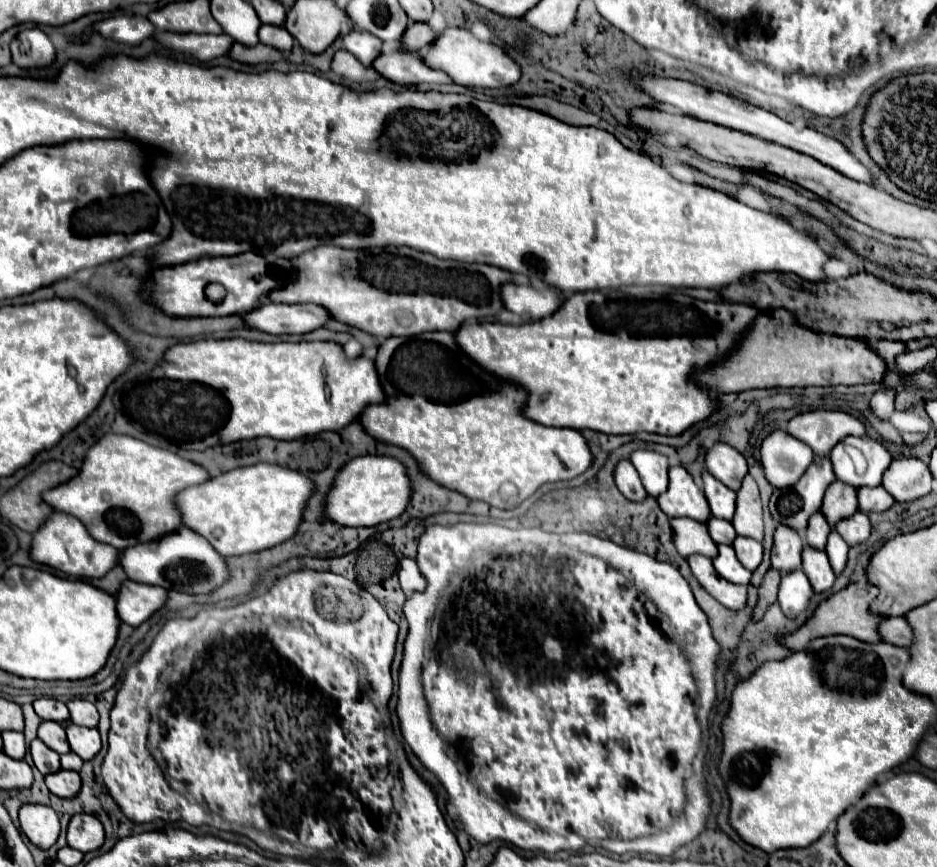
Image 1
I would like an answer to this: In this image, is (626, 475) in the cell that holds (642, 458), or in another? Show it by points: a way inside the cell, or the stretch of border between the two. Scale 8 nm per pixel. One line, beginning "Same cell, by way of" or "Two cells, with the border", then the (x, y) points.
Two cells, with the border (629, 460), (635, 466), (648, 495)

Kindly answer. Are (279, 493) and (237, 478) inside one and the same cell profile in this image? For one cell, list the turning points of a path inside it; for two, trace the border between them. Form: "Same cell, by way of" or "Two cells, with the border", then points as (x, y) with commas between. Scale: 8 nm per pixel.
Same cell, by way of (272, 490)

